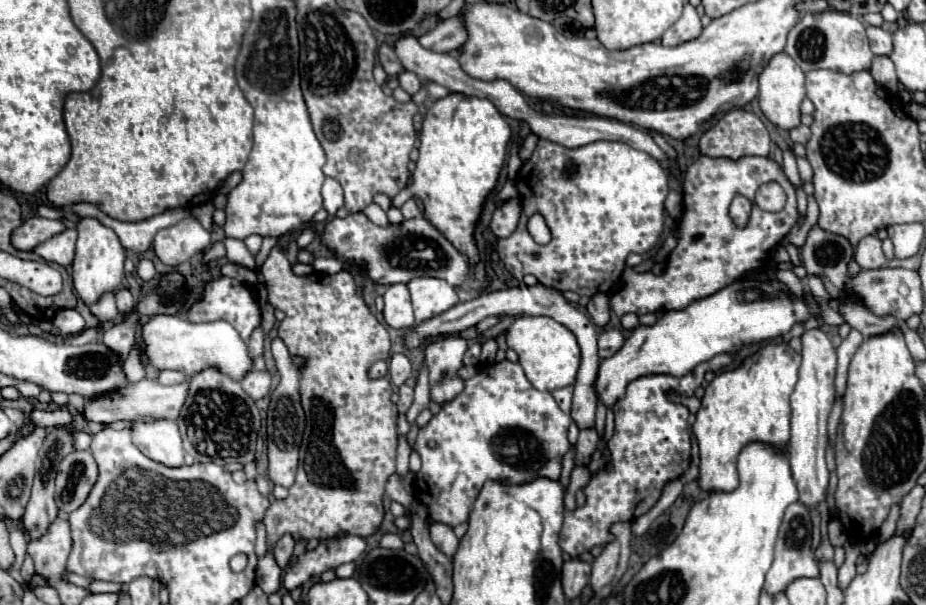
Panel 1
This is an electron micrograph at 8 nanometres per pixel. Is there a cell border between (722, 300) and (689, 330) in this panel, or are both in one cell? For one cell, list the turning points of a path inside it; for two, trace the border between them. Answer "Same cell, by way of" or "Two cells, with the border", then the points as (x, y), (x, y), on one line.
Same cell, by way of (710, 322)

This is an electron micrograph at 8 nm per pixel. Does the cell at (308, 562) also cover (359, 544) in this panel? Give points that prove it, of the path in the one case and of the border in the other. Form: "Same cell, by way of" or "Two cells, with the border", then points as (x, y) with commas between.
Same cell, by way of (313, 563)

